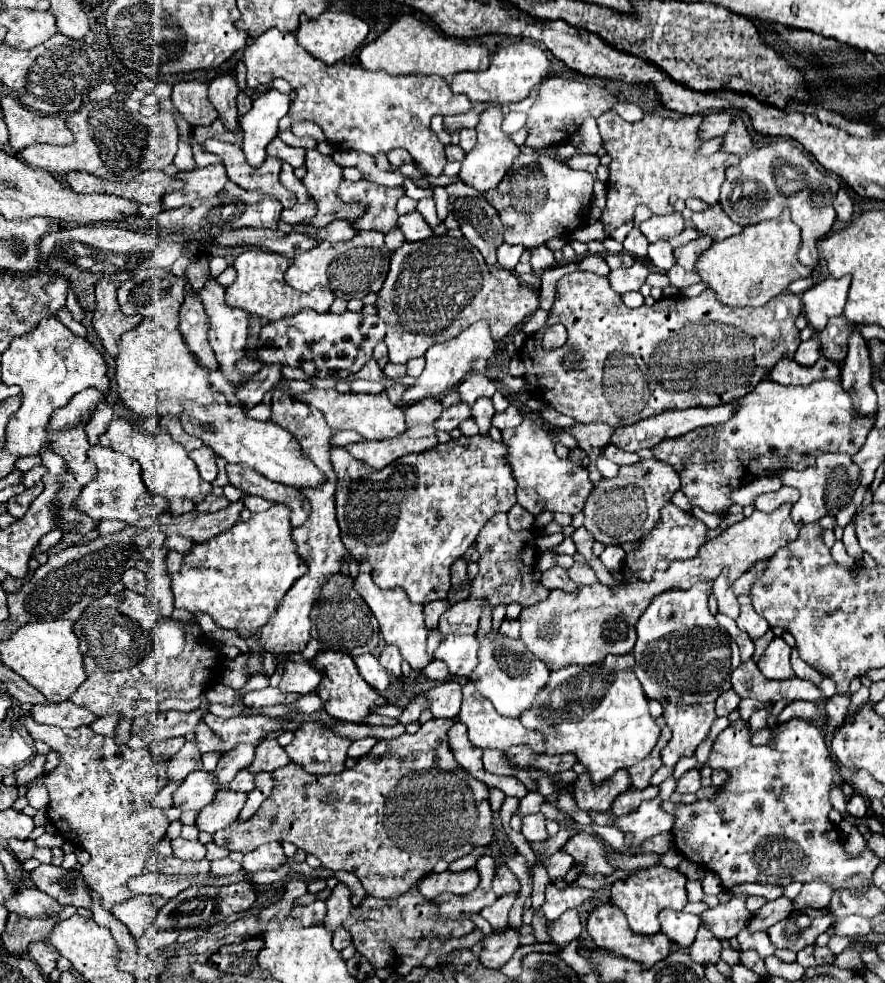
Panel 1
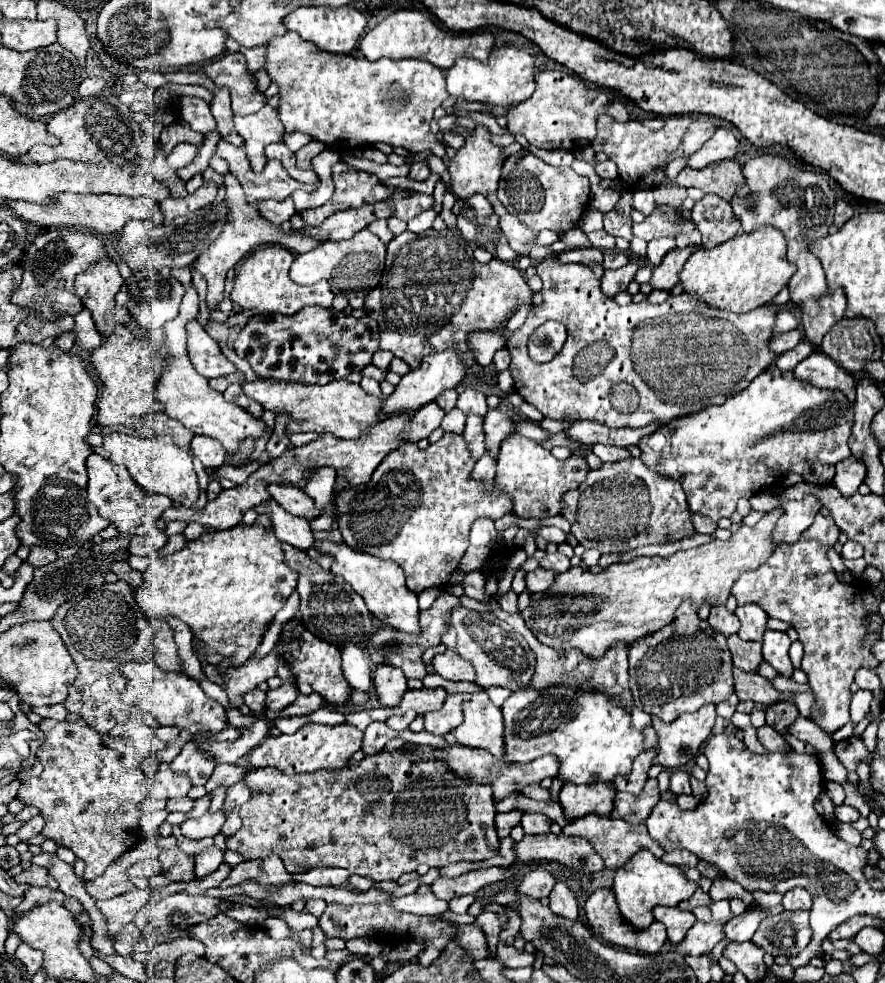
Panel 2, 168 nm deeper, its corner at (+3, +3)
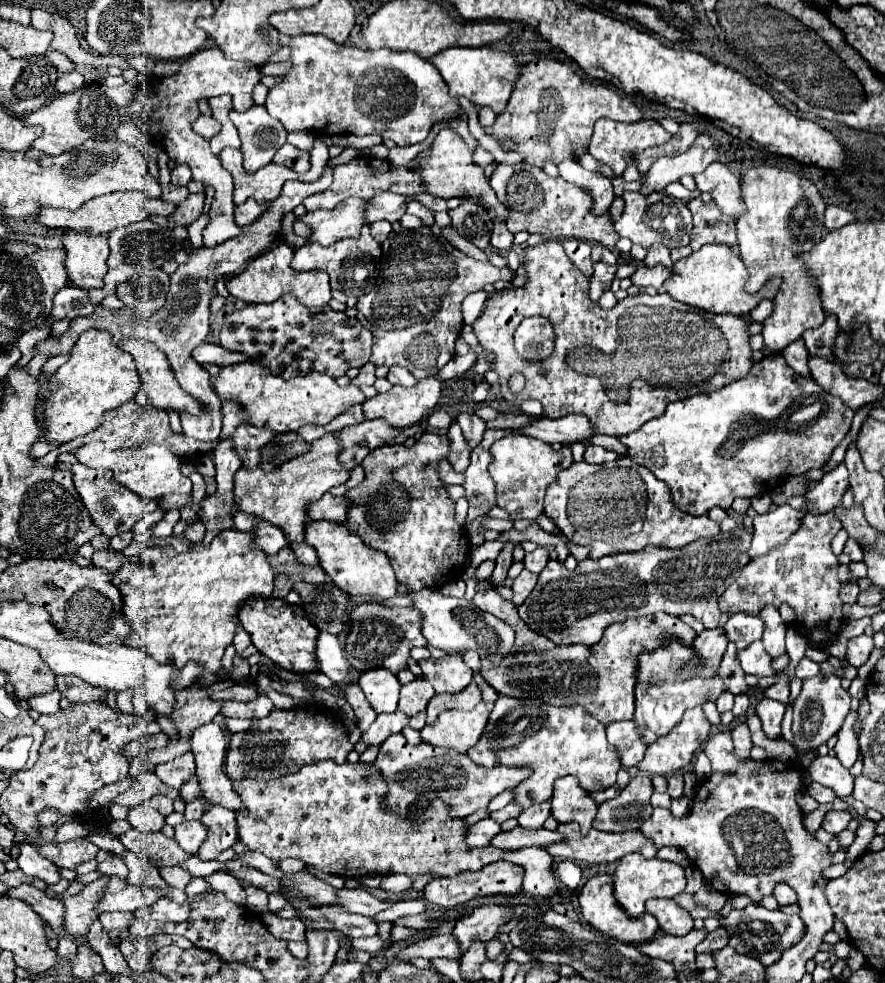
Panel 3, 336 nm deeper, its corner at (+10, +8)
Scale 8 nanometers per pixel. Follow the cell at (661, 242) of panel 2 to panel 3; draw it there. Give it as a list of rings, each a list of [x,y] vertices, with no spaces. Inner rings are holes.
[[[655,243],[655,245],[651,245],[649,247],[649,251],[647,251],[647,257],[645,257],[645,261],[643,261],[647,267],[653,267],[653,265],[665,265],[665,267],[673,267],[673,261],[671,261],[671,257],[669,257],[669,249],[665,247],[665,245],[659,245],[659,243]]]

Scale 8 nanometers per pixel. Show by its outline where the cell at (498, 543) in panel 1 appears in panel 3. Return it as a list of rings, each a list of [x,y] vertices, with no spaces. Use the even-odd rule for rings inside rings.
[[[361,603],[351,611],[351,633],[345,643],[349,663],[367,671],[371,667],[385,667],[391,673],[409,669],[407,659],[413,647],[427,647],[427,639],[421,635],[423,619],[415,607],[385,607],[377,603]]]

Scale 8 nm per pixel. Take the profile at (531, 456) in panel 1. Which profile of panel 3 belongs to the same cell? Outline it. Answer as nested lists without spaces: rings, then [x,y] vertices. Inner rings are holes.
[[[507,435],[491,445],[493,463],[489,473],[495,481],[497,505],[505,509],[511,519],[537,519],[543,513],[543,497],[547,485],[557,479],[557,473],[567,469],[573,463],[569,445],[563,445],[559,451],[551,449],[551,445],[527,437],[527,435]]]

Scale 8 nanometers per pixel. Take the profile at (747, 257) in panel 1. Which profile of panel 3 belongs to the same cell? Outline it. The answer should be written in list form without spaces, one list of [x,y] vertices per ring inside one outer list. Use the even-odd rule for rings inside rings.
[[[703,245],[699,251],[691,253],[689,257],[673,265],[673,275],[665,281],[663,287],[673,299],[685,305],[699,307],[713,313],[733,313],[733,315],[747,317],[749,311],[755,309],[761,299],[773,299],[777,289],[781,287],[781,279],[775,277],[767,281],[757,293],[747,293],[745,291],[747,275],[749,275],[747,265],[743,263],[739,253],[723,245]]]

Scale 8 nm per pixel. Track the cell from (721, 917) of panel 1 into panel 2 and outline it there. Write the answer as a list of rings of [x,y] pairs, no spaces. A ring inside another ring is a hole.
[[[696,922],[686,940],[680,942],[678,946],[674,946],[674,952],[682,954],[682,956],[702,956],[706,952],[710,952],[720,940],[722,940],[722,928],[724,928],[724,922]]]

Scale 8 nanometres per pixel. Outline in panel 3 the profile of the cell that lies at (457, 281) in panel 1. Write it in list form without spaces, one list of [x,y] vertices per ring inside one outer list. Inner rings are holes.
[[[429,227],[413,231],[399,229],[389,233],[383,247],[383,259],[379,261],[379,275],[371,291],[357,301],[357,319],[373,333],[373,355],[375,365],[401,365],[407,367],[415,379],[437,375],[441,367],[453,359],[453,343],[461,333],[463,317],[461,303],[467,295],[479,291],[487,283],[511,281],[513,273],[509,267],[495,267],[491,263],[477,261],[467,253],[453,247],[443,235],[435,235]]]

